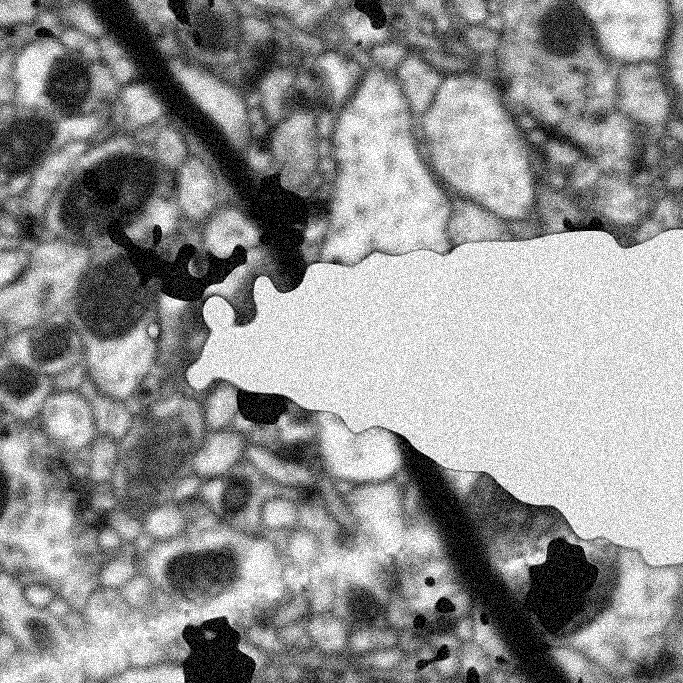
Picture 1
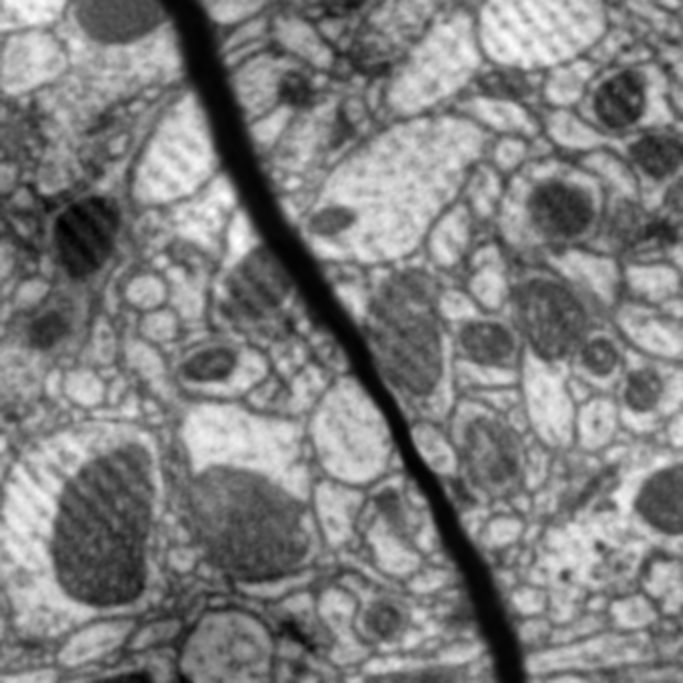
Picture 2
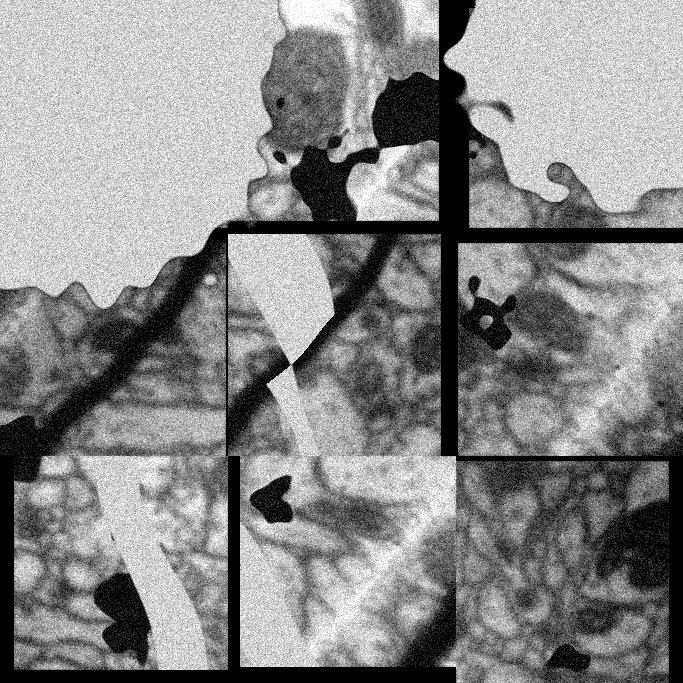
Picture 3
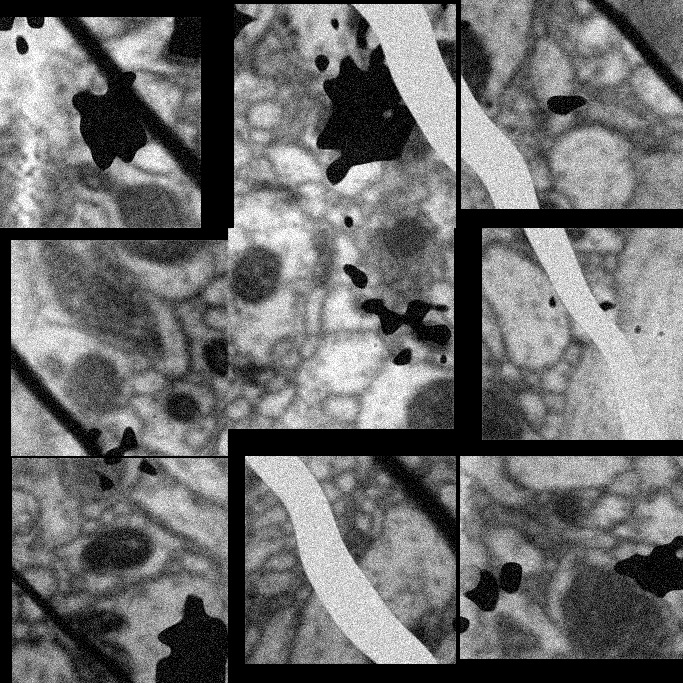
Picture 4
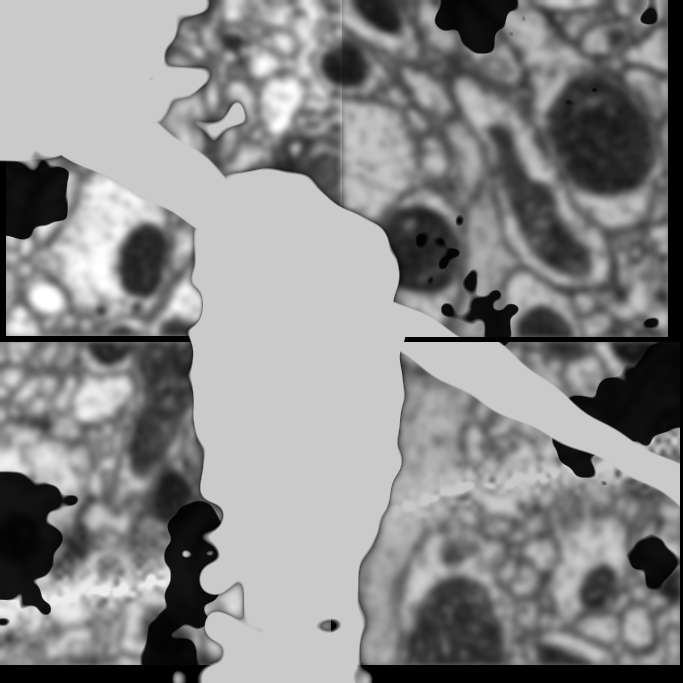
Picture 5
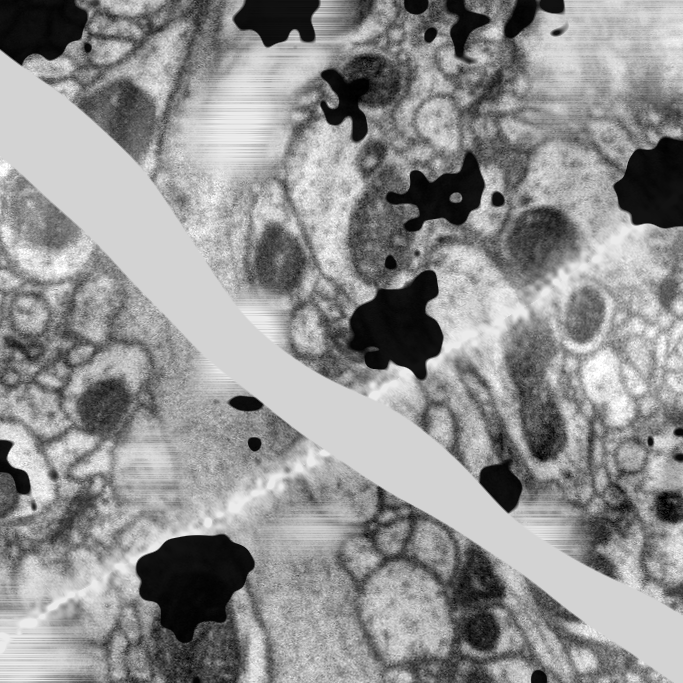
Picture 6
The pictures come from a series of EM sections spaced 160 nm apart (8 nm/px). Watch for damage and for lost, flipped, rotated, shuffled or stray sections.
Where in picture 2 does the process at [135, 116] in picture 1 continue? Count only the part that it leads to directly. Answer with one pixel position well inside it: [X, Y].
[493, 113]

